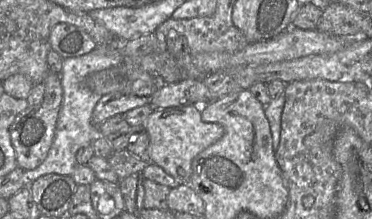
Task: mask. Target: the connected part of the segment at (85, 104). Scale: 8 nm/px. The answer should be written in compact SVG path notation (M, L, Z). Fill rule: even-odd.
M120 44L99 45L92 52L75 58L63 59L59 74L63 101L58 115L52 146L45 160L35 169L24 171L24 187L47 174L72 175L76 164L76 154L84 146L92 144L99 135L98 127L92 123L92 113L102 96L80 87L80 82L90 73L116 67L122 64Z

